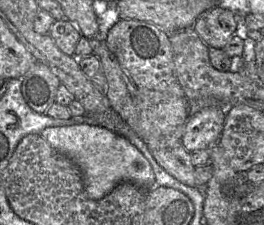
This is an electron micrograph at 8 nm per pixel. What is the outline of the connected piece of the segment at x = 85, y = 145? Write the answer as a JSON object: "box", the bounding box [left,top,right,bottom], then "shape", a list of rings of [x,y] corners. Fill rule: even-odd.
{"box":[40,124,155,200],"shape":[[[76,124],[48,127],[40,135],[57,151],[69,157],[81,170],[84,188],[92,200],[100,200],[122,182],[131,182],[146,190],[155,189],[153,170],[142,155],[126,138],[101,126]]]}

